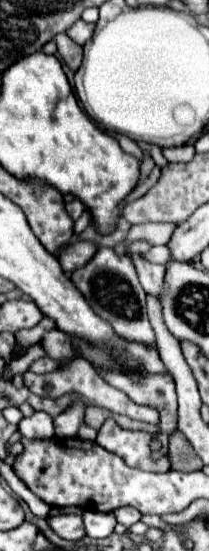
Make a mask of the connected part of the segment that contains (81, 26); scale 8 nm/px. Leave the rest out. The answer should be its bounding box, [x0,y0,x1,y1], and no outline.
[66,19,94,45]

